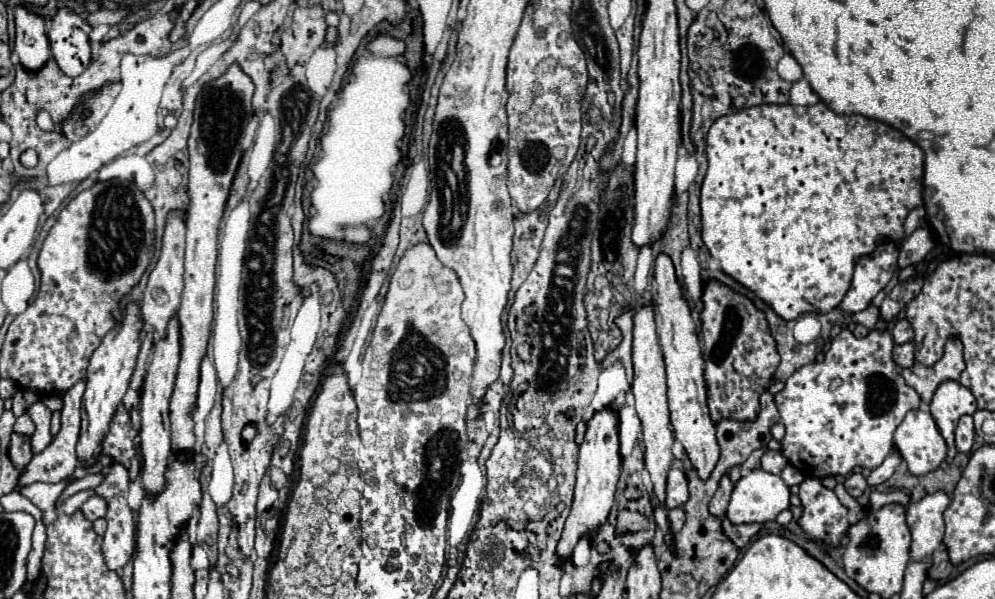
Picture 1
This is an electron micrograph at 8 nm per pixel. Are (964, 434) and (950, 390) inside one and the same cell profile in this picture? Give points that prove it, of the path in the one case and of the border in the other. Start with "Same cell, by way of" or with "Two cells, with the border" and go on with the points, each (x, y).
Two cells, with the border (958, 452), (954, 444), (955, 429), (957, 428), (959, 419), (963, 415), (972, 416)

